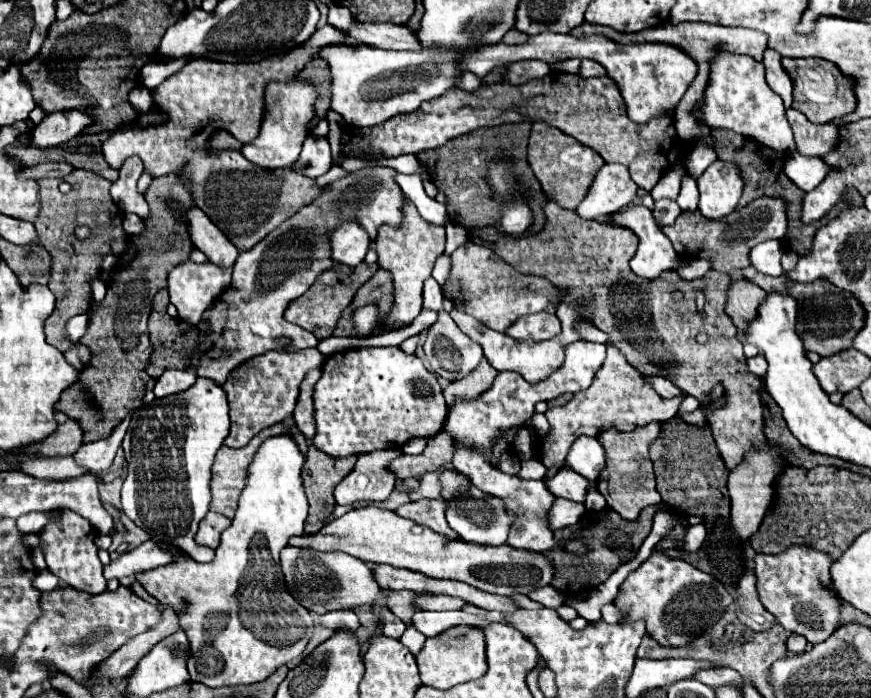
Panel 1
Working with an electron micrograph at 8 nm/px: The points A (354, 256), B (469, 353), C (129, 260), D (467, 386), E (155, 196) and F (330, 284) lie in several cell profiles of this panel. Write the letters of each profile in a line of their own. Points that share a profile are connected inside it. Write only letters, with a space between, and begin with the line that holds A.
A
B
C E
D
F

